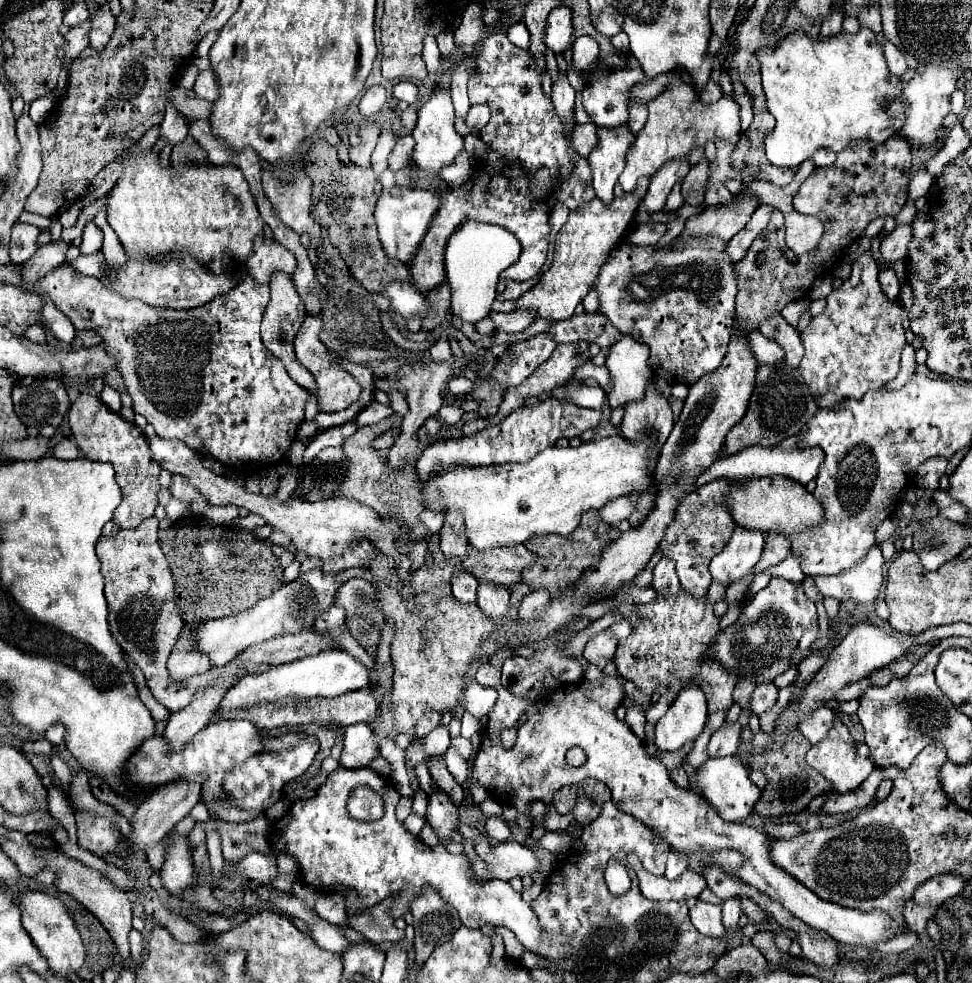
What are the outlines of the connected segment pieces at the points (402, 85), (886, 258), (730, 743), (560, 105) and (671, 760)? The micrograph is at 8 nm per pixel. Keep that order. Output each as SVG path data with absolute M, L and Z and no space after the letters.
M399 81L399 83L393 87L393 95L395 95L399 101L413 103L415 97L417 97L417 87L415 87L413 81Z
M897 225L895 231L887 237L883 237L881 241L881 255L879 255L879 261L889 267L891 263L899 261L899 259L905 259L907 255L907 245L911 241L911 227L909 225Z
M743 711L741 717L735 723L723 723L711 737L709 741L709 757L727 757L727 755L735 755L739 741L741 741L741 731L743 727L749 725L749 717L751 711Z
M559 71L557 79L553 81L553 89L551 89L551 101L557 107L557 113L567 121L573 115L573 107L575 107L575 91L567 81L567 75L563 71Z
M694 740L687 742L679 751L675 752L663 752L659 751L656 753L656 758L658 758L664 765L669 769L669 773L673 773L673 769L677 765L681 765L681 761L684 761L686 754L693 747Z

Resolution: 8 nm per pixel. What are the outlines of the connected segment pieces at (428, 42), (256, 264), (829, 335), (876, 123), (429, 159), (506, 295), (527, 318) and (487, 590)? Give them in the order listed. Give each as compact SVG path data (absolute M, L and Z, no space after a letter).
M429 33L429 35L425 37L425 41L423 41L423 61L427 63L427 71L429 71L429 73L437 71L439 61L441 61L441 53L439 53L435 35L431 35L431 33Z
M257 237L253 243L253 251L247 259L249 275L257 279L257 283L269 283L275 271L293 273L297 267L295 257L289 253L287 247L281 247L273 237Z
M871 251L857 257L851 277L827 297L827 307L801 333L805 355L799 371L819 407L835 407L843 399L863 399L869 389L881 389L899 371L905 341L899 303L887 301L877 281L879 267Z
M861 27L853 35L841 31L825 39L811 39L805 35L805 31L795 31L789 33L777 47L763 47L757 51L757 59L761 63L767 111L777 121L775 129L765 138L765 153L777 167L799 167L821 147L841 151L851 141L865 137L875 143L883 143L897 133L907 119L905 105L899 99L903 93L901 79L891 75L887 69L877 35L869 27Z
M435 87L429 101L419 109L419 119L413 129L413 139L415 139L415 151L413 151L413 161L419 169L427 173L437 173L441 167L453 163L453 159L463 151L463 137L455 131L453 127L453 101L451 101L451 91L449 87Z
M539 273L537 277L533 277L533 279L525 281L525 283L507 283L505 291L503 291L501 295L497 295L497 299L499 299L499 301L507 301L507 299L519 299L523 293L527 293L529 289L533 289L533 287L537 285L537 281L539 281L539 279L541 279L541 273Z
M517 309L511 313L495 313L493 311L489 317L495 321L497 331L519 333L519 331L525 331L537 319L537 313L529 311L529 309Z
M479 581L477 605L491 619L503 619L509 611L509 591L503 585Z

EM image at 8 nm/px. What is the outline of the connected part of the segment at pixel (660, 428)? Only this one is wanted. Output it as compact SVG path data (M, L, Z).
M649 383L645 397L635 403L625 403L625 415L621 421L621 433L627 439L635 439L645 431L657 431L657 447L665 443L673 429L673 411L669 401L657 393L655 383Z

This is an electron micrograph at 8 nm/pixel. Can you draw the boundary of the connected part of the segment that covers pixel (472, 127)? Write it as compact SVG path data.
M473 105L469 115L465 117L465 125L469 131L481 131L489 121L489 107L487 105Z

